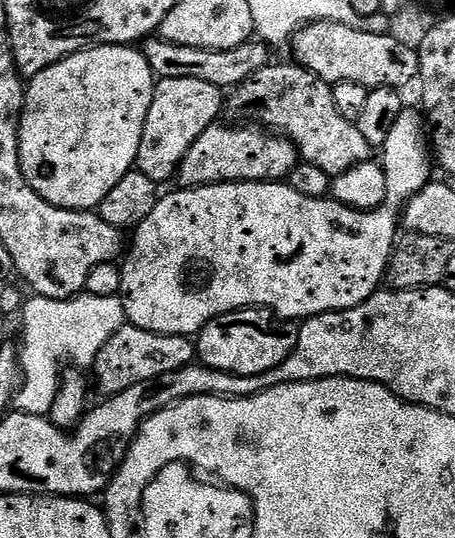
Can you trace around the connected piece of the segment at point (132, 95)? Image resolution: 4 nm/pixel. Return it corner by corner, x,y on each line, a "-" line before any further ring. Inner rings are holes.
134,45
92,46
30,79
23,95
23,115
19,117
19,167
27,183
57,208
94,211
121,176
135,169
145,116
149,116
149,104
155,99
156,81
142,49

